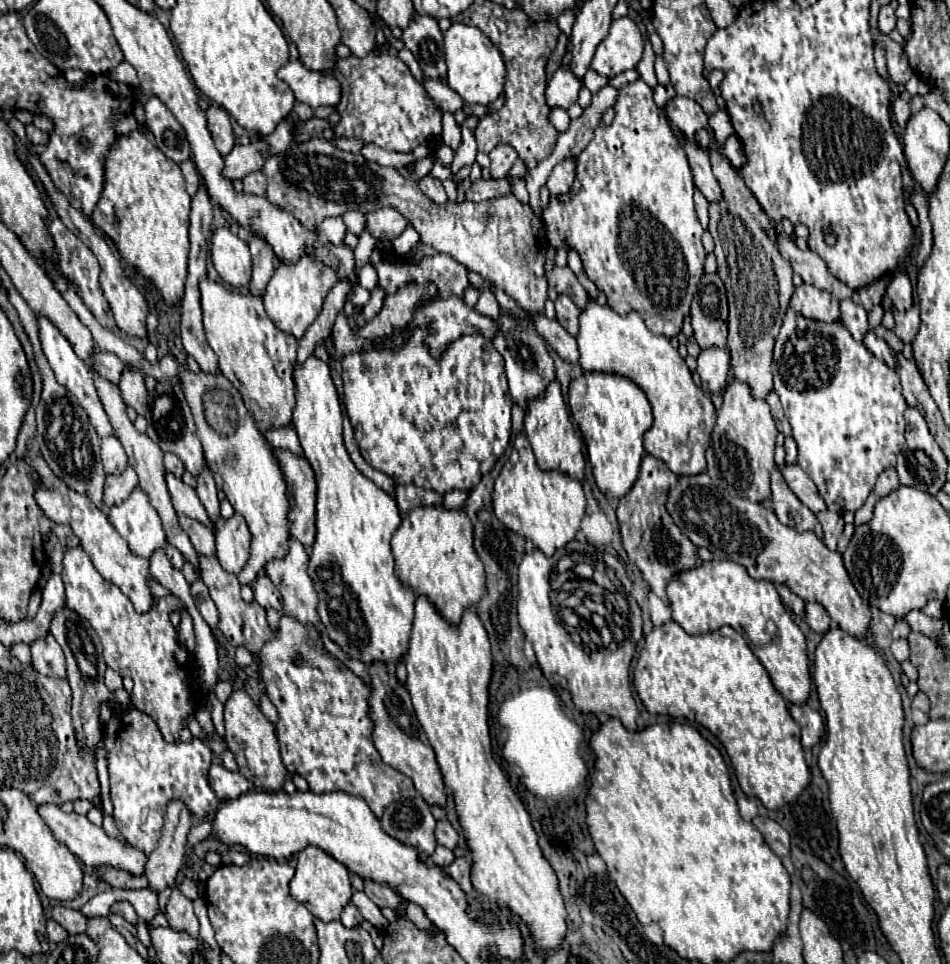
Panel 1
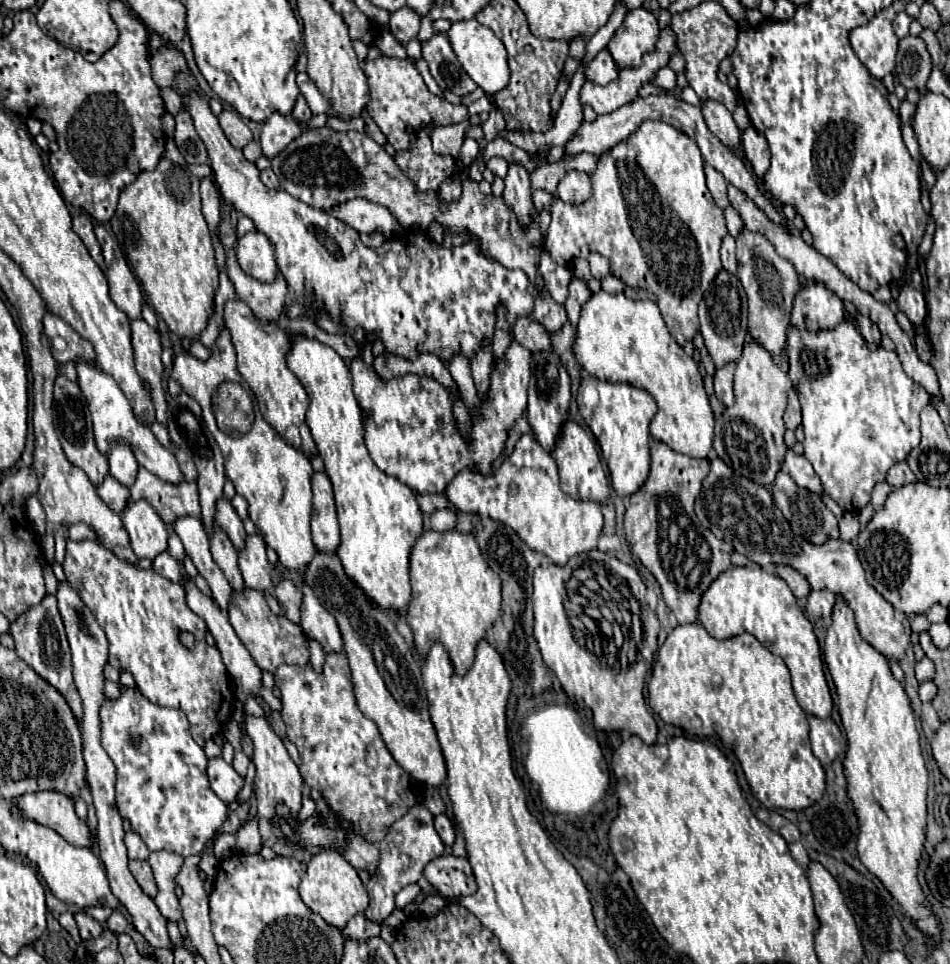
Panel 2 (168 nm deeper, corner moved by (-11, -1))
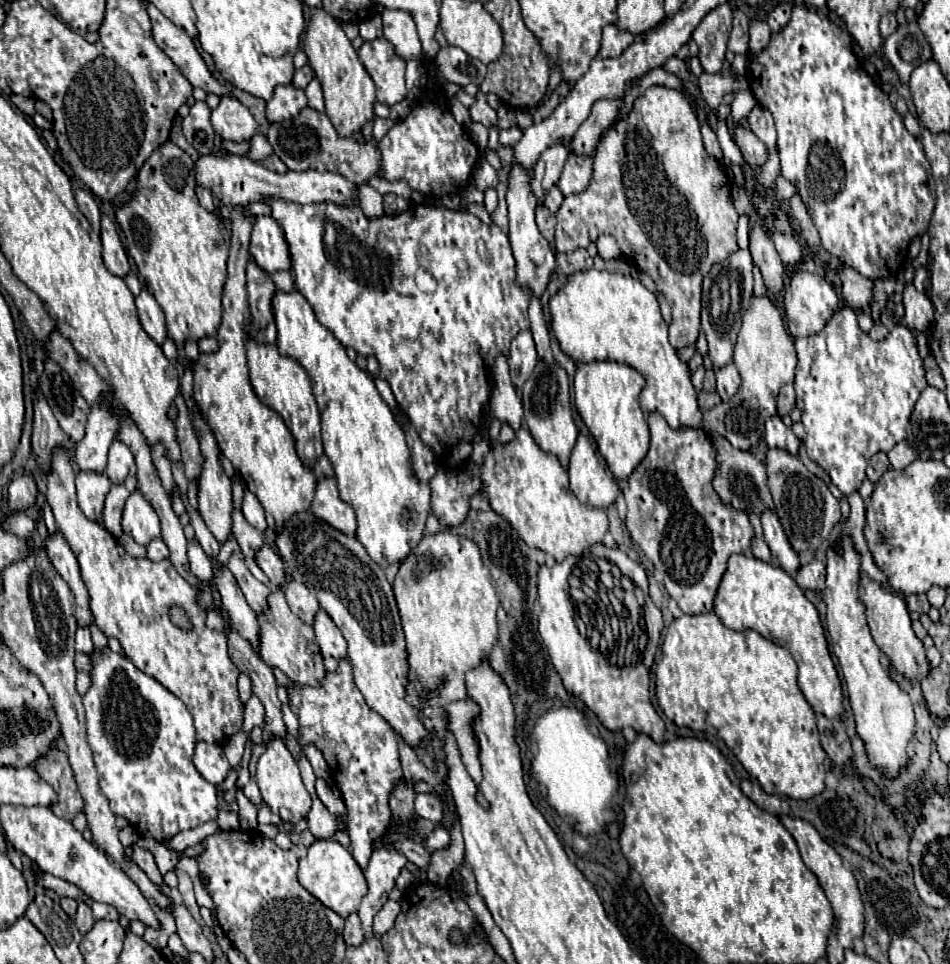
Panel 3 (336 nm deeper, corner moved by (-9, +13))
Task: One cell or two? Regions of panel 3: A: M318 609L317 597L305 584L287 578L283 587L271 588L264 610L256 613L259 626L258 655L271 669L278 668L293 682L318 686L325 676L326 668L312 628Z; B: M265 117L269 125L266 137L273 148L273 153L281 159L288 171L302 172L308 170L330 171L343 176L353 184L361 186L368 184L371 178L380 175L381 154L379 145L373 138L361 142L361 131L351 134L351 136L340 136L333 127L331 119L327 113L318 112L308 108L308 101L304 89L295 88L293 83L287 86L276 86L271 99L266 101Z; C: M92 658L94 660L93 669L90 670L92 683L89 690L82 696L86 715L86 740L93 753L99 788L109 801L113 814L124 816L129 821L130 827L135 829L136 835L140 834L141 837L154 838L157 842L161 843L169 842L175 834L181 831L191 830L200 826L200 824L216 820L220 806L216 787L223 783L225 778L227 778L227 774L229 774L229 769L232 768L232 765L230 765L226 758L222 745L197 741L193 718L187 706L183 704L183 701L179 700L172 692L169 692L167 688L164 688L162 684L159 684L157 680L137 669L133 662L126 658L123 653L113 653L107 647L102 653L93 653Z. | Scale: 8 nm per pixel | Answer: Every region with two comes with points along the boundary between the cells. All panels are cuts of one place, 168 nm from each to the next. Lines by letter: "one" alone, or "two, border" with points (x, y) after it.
A: two, border (283, 587), (283, 597), (288, 607), (302, 620), (311, 625)
B: two, border (307, 107), (290, 119), (270, 125)
C: two, border (197, 741), (194, 747), (192, 763), (215, 787)

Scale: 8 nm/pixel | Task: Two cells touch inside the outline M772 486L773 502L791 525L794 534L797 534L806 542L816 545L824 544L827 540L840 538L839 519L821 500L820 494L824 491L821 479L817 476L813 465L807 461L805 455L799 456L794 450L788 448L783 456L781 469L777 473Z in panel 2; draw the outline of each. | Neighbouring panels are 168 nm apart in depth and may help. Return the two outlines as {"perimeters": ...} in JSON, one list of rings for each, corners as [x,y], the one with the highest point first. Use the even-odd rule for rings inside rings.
{"perimeters":[[[[788,448],[786,454],[783,456],[780,471],[789,474],[796,484],[814,494],[820,495],[824,491],[821,479],[815,473],[811,462],[807,461],[805,455],[799,456],[791,448]]],[[[783,471],[777,473],[772,486],[773,502],[791,525],[794,534],[797,534],[806,542],[816,545],[824,544],[827,540],[840,538],[839,519],[827,508],[820,495],[800,487],[789,474]]]]}

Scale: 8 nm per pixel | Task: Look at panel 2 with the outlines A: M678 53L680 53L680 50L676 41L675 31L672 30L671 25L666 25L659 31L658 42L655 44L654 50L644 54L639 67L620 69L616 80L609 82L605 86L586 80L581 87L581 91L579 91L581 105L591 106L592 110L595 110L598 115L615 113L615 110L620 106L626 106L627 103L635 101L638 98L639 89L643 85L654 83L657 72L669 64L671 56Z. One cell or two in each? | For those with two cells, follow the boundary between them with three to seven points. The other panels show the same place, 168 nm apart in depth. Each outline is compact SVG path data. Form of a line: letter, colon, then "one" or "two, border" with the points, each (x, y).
A: one

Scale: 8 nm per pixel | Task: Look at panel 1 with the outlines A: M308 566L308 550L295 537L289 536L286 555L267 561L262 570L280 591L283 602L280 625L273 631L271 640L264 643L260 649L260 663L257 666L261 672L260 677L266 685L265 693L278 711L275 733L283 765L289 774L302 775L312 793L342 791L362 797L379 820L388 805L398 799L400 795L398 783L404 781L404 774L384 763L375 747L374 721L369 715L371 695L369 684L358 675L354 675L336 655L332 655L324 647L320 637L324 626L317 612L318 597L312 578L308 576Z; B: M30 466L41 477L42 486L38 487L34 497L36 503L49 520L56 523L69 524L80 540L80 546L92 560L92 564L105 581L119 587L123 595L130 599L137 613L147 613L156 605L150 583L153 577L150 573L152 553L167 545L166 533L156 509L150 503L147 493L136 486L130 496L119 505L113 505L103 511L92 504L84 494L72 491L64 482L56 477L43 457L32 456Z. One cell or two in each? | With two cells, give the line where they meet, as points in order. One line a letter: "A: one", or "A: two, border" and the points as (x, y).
A: two, border (283, 612), (291, 614), (304, 623), (313, 624), (321, 632)
B: two, border (106, 511), (107, 519), (126, 541), (128, 547), (136, 555), (148, 558)

